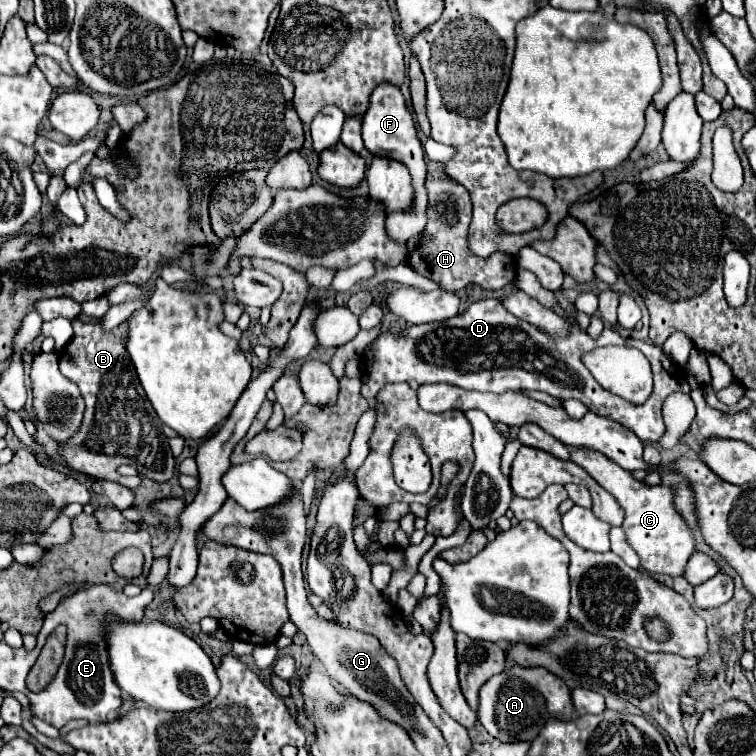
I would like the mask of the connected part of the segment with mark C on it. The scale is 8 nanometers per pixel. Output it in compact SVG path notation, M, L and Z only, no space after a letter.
M570 448L570 460L582 466L626 510L622 528L626 530L630 546L640 556L640 566L650 574L666 574L672 578L682 576L688 558L694 554L696 540L674 506L674 490L670 486L648 486L638 482L632 472L620 468L616 462L592 448Z

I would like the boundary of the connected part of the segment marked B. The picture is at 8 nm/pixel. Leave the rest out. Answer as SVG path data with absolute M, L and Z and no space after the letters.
M76 318L72 322L72 328L74 328L74 336L60 350L58 364L60 364L60 372L80 388L82 398L86 402L86 410L84 410L84 420L80 424L80 432L76 432L76 436L72 436L72 440L68 440L68 444L60 444L62 460L66 462L68 468L82 472L82 474L88 474L88 476L94 476L94 478L118 480L116 468L120 464L130 464L140 474L146 474L148 478L152 478L156 482L172 480L176 462L174 462L172 450L168 446L168 438L162 432L162 422L156 416L152 404L148 402L144 388L140 386L134 364L132 364L128 350L126 350L128 324L124 322L116 328L112 328L110 332L106 332L102 328L102 322L80 322Z

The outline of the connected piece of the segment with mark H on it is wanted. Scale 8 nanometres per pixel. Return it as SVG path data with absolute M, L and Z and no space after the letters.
M442 170L428 174L426 188L430 196L428 224L426 224L430 242L412 250L406 264L414 272L432 278L440 288L450 290L450 292L458 292L466 288L468 284L478 284L484 290L500 290L506 284L514 282L516 278L514 256L492 254L490 258L478 258L478 256L472 256L472 252L468 250L466 238L468 238L468 224L472 216L472 202L470 202L468 190L456 182L450 182L450 178Z

